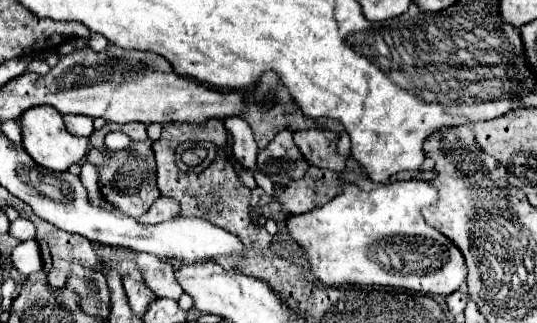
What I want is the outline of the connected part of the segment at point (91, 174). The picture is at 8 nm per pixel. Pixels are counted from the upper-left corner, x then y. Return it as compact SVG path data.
M83 163L83 167L81 167L81 183L85 185L85 189L89 189L89 197L91 197L91 201L97 201L97 205L105 205L107 209L113 209L103 197L101 197L101 193L99 193L99 187L97 187L97 169L91 165L91 163Z

